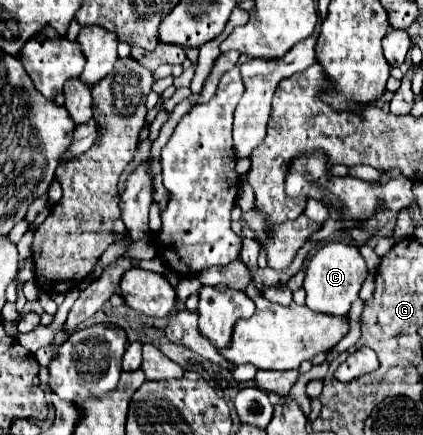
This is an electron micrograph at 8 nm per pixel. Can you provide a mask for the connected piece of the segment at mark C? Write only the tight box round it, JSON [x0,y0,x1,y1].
[304,241,368,315]

